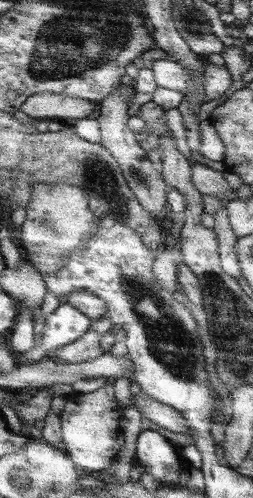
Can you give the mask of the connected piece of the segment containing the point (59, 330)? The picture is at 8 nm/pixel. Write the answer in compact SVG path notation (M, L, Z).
M68 303L58 306L46 320L40 345L17 355L18 364L35 363L50 358L50 354L59 350L60 346L66 346L78 340L91 328L92 323L88 316Z

